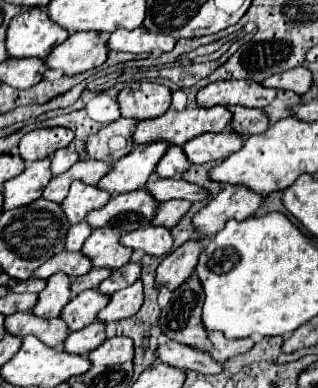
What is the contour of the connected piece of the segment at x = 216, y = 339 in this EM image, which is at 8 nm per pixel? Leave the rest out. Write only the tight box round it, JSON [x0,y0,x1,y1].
[208,332,254,362]

